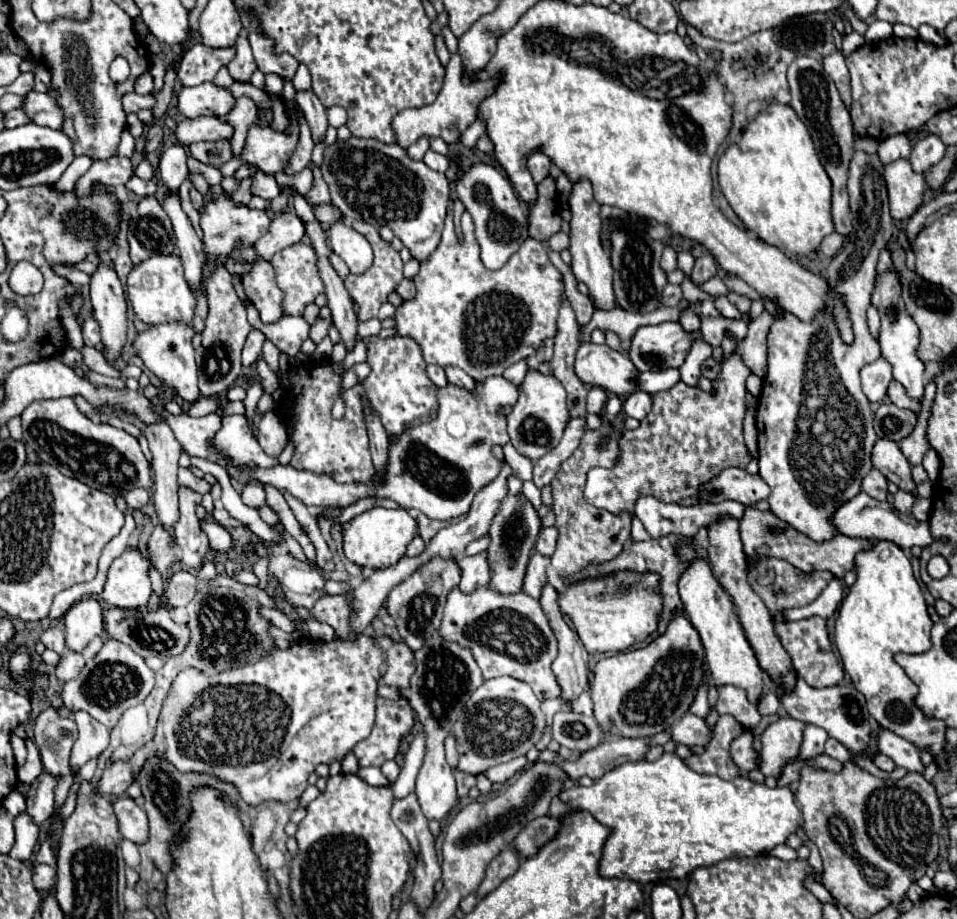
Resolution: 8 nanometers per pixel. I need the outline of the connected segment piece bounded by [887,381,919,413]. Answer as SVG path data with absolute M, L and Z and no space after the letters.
M891 381L889 383L889 389L887 389L887 397L891 399L891 403L895 403L897 407L907 407L915 413L919 413L919 403L915 403L915 399L909 399L907 393L903 391L903 385L897 383L897 381Z

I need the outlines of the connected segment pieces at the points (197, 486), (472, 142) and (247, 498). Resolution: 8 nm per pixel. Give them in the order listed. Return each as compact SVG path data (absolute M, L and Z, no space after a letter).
M179 467L179 471L177 471L177 483L179 483L179 487L187 487L187 489L191 489L191 491L197 491L197 493L207 493L207 491L211 491L211 485L209 483L205 483L203 479L199 479L199 477L195 477L189 469L185 469L185 467Z
M477 119L473 125L469 125L469 127L459 135L459 143L465 145L465 147L475 147L475 145L477 145L477 139L483 137L483 135L485 135L483 123L479 123L479 119Z
M247 483L243 487L243 493L241 493L241 499L247 507L253 507L253 509L261 509L267 505L267 497L265 497L265 489L259 485L259 483Z

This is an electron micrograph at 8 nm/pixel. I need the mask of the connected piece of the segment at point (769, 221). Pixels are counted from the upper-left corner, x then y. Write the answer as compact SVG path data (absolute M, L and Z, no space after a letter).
M773 101L767 105L765 111L759 111L757 117L745 125L741 141L733 143L721 155L717 175L723 195L737 213L737 217L747 229L755 231L769 245L775 245L799 257L815 251L821 239L835 231L831 221L831 179L827 177L819 161L805 123L795 115L793 107L789 105Z

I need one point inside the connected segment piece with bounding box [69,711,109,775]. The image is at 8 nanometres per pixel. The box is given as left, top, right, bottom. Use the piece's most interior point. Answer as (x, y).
(93, 737)

